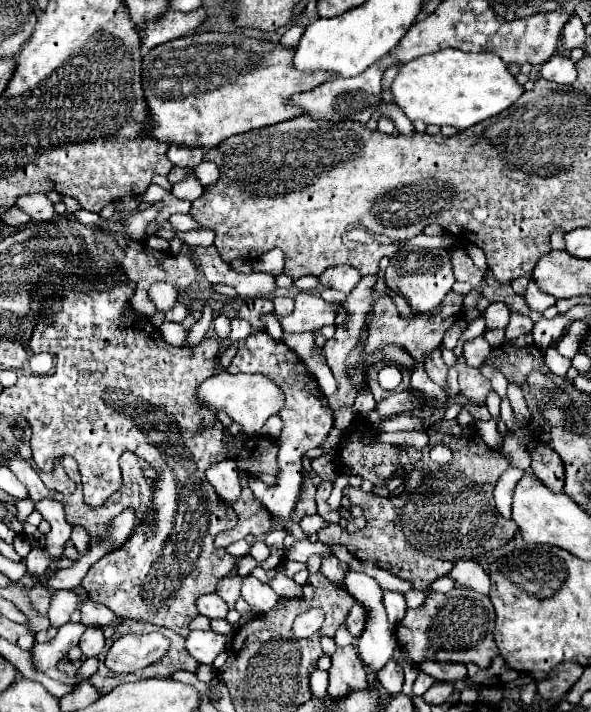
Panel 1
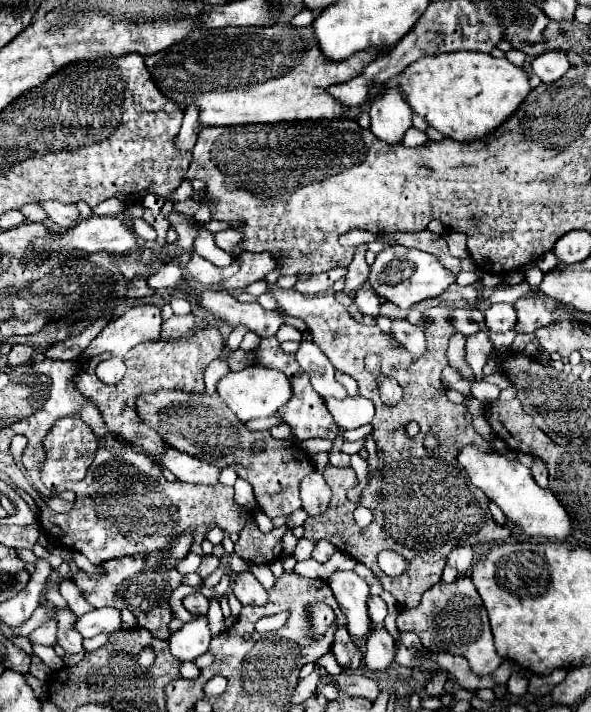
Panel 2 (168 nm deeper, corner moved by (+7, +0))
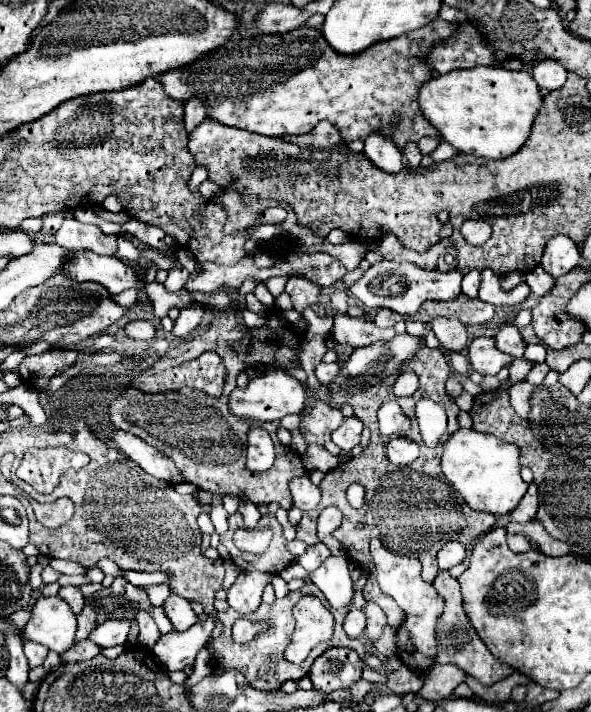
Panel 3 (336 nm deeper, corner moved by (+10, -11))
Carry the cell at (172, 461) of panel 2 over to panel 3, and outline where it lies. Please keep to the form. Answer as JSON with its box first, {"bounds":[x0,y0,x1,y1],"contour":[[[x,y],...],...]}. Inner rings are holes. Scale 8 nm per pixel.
{"bounds":[112,430,184,486],"contour":[[[114,430],[112,440],[116,442],[116,446],[120,448],[122,454],[126,454],[130,460],[134,460],[144,472],[152,474],[154,478],[160,478],[160,480],[174,484],[174,486],[184,482],[184,476],[176,468],[176,464],[168,456],[158,452],[154,446],[146,444],[142,438],[136,438],[130,432]]]}

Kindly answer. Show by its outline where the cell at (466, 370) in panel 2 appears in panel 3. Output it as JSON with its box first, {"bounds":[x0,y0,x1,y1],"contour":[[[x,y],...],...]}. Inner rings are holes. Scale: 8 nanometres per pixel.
{"bounds":[430,318,468,352],"contour":[[[436,318],[432,320],[430,326],[446,350],[454,350],[454,352],[466,350],[468,346],[466,326],[460,320],[456,322],[454,318]]]}

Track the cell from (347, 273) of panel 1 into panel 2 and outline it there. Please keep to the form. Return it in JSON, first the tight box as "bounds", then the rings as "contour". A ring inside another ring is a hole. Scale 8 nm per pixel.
{"bounds":[295,267,347,295],"contour":[[[335,267],[325,273],[315,273],[315,275],[299,275],[295,289],[303,295],[317,295],[327,291],[337,279],[341,279],[347,273],[345,267]]]}

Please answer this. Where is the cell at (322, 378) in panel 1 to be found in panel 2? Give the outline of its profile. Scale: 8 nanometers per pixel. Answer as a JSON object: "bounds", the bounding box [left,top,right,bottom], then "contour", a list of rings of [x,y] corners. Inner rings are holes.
{"bounds":[325,397,373,429],"contour":[[[345,397],[345,399],[327,399],[325,405],[335,423],[343,429],[357,429],[373,419],[373,401],[365,397]]]}

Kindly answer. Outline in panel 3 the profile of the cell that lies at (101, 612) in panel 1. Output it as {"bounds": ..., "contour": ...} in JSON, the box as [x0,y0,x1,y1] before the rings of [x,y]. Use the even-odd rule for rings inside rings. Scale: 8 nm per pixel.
{"bounds":[58,586,84,614],"contour":[[[62,586],[58,594],[60,594],[60,598],[64,602],[68,602],[68,606],[72,608],[74,614],[80,614],[80,610],[84,608],[84,596],[82,596],[80,588],[76,588],[76,586]]]}

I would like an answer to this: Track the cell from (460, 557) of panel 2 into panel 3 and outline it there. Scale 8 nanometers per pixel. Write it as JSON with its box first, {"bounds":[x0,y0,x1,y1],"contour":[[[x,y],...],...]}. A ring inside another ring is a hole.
{"bounds":[438,542,466,570],"contour":[[[448,542],[440,552],[438,552],[438,566],[440,570],[450,570],[456,564],[462,564],[466,558],[466,548],[458,542]]]}

